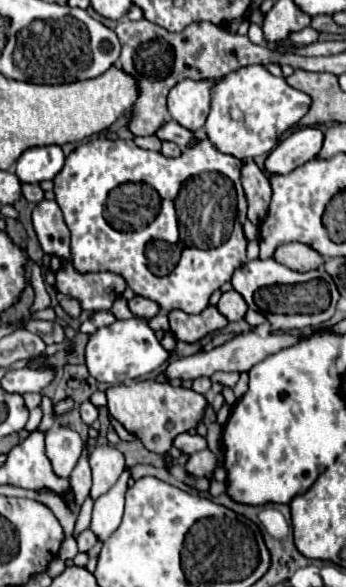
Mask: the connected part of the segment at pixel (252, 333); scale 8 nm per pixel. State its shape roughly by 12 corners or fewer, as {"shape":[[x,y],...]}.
{"shape":[[244,330],[208,352],[170,362],[168,378],[248,372],[300,336]]}

